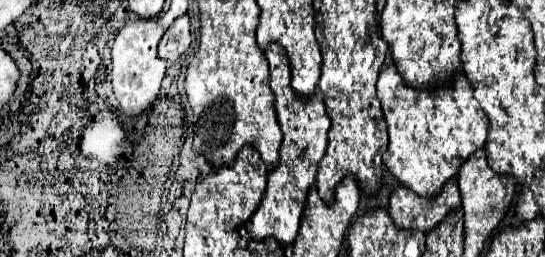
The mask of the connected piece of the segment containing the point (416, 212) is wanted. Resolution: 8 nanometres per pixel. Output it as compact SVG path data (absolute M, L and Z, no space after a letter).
M456 178L444 184L442 192L436 198L420 198L412 190L400 186L390 196L390 216L398 228L430 232L434 230L446 214L460 208L462 198Z

